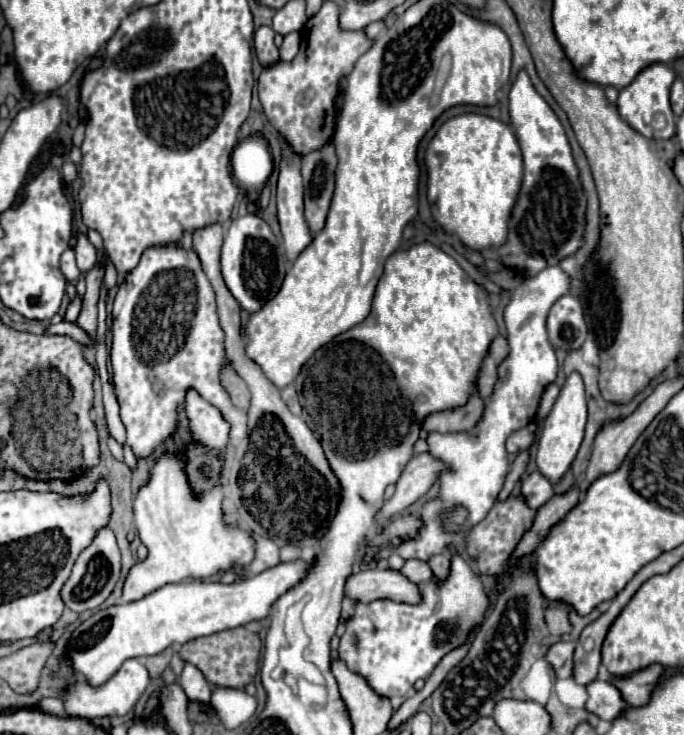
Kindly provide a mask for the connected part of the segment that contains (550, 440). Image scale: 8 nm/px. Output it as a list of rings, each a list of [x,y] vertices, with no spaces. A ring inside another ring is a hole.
[[[571,374],[565,380],[565,386],[561,388],[557,402],[553,404],[553,410],[543,420],[541,434],[537,440],[537,468],[551,484],[557,484],[563,478],[563,474],[571,468],[577,450],[583,442],[585,422],[587,422],[587,400],[583,390],[583,380],[579,374]]]

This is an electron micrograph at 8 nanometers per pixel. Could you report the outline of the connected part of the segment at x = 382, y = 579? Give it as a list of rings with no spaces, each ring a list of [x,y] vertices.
[[[379,568],[361,570],[359,574],[347,578],[345,594],[353,600],[363,602],[379,598],[389,598],[393,602],[405,602],[405,604],[421,602],[419,586],[407,580],[399,570],[379,570]]]

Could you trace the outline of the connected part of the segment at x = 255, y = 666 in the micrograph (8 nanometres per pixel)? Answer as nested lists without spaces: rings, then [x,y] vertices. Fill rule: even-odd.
[[[243,626],[223,630],[211,636],[195,638],[179,648],[181,660],[197,666],[209,684],[217,684],[219,688],[235,688],[235,690],[243,690],[249,682],[253,682],[259,670],[259,654],[261,654],[259,636]]]

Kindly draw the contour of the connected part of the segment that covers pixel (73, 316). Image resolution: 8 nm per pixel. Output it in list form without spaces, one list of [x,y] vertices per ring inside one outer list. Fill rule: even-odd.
[[[77,294],[71,302],[69,302],[69,306],[67,306],[67,314],[65,314],[65,320],[69,320],[69,322],[75,322],[77,320],[77,316],[79,316],[79,312],[81,312],[81,304],[83,304],[83,300],[81,300],[81,296]]]

